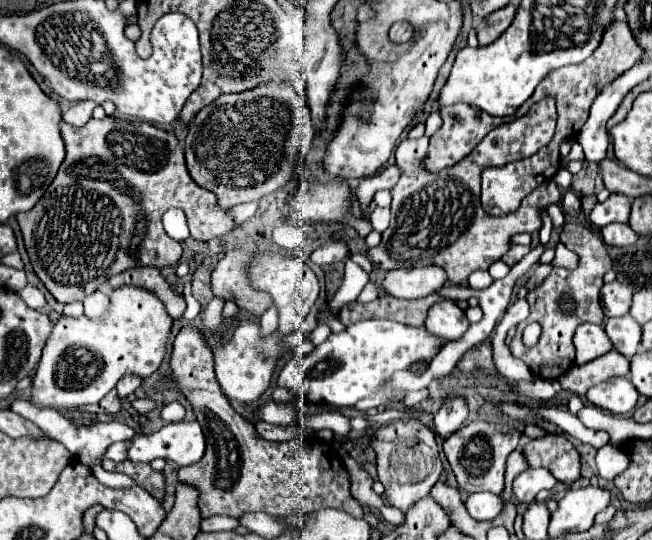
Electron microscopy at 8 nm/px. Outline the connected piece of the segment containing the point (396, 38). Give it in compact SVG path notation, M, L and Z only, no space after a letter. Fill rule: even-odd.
M394 23L390 27L390 39L394 43L406 43L414 37L414 27L410 23Z

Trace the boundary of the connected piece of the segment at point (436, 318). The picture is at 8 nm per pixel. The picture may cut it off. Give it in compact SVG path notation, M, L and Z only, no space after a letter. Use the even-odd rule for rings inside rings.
M438 301L430 307L428 317L424 321L424 329L440 339L456 341L464 335L468 329L468 319L464 317L464 311L456 307L454 301Z

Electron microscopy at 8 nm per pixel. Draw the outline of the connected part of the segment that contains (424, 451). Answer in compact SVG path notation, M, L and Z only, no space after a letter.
M418 419L396 421L374 433L372 447L376 451L378 479L384 485L388 503L406 513L416 501L426 497L442 473L442 459L436 435Z

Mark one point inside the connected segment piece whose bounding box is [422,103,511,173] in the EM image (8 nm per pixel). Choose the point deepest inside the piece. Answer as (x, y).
(464, 127)

